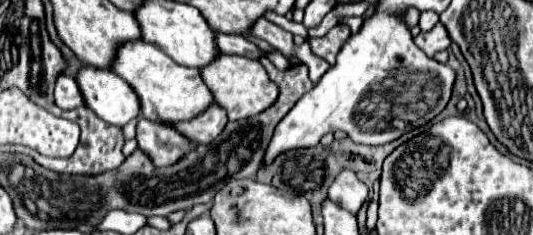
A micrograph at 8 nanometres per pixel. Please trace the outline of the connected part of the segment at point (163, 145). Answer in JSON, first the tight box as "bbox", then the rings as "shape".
{"bbox":[137,117,195,167],"shape":[[[139,117],[137,141],[139,149],[147,151],[155,159],[155,165],[159,167],[179,161],[179,157],[183,157],[187,151],[191,151],[191,147],[195,147],[187,137],[179,135],[179,131],[175,131],[171,125],[149,121],[145,117]]]}

